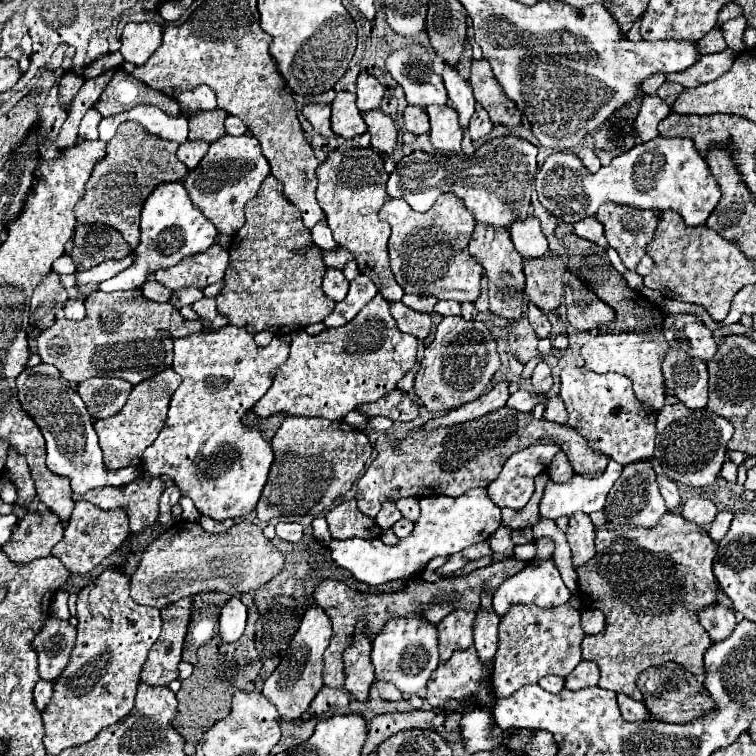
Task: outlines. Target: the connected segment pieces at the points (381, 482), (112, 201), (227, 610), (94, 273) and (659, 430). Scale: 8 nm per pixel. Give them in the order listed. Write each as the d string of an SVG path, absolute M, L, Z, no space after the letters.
M498 382L492 386L492 390L484 392L474 402L450 410L442 418L430 420L426 424L426 432L424 428L422 430L414 428L412 432L408 432L406 438L380 434L374 446L378 454L372 460L370 468L364 472L364 476L358 480L358 492L356 492L358 510L370 518L376 518L386 500L398 500L404 496L424 498L432 496L434 492L444 496L460 496L470 488L488 486L492 480L496 480L504 462L514 452L524 450L530 444L536 444L538 440L546 438L562 448L576 474L598 476L604 472L604 468L608 466L608 456L600 454L600 450L594 450L588 444L588 440L584 440L584 436L580 436L572 426L548 422L546 418L536 420L530 412L524 414L514 408L508 408L506 406L508 396L510 396L508 382Z
M122 122L116 136L108 142L106 156L94 166L86 184L84 198L76 204L80 224L106 224L116 228L134 250L140 244L138 216L144 200L160 182L176 182L188 174L188 168L176 158L178 142L162 140L146 132L138 122Z
M238 596L226 602L220 614L220 636L224 642L236 642L244 634L246 626L246 606Z
M130 252L124 260L106 260L104 264L98 264L96 268L90 268L90 270L86 270L86 272L76 272L78 284L88 284L88 282L100 284L100 282L116 276L116 274L122 272L124 268L132 266L132 264L134 264L134 258L136 258L136 254Z
M676 402L672 406L662 406L658 410L658 422L656 422L654 458L658 460L662 472L672 482L692 488L702 488L718 478L718 472L724 464L726 446L732 434L734 434L732 424L726 418L708 412L706 408L692 410L686 408L682 402Z

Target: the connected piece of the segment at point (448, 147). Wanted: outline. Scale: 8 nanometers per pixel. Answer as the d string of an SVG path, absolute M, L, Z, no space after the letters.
M428 106L426 108L430 116L430 142L436 150L444 154L456 154L460 152L460 142L462 142L462 126L458 122L458 112L450 106Z

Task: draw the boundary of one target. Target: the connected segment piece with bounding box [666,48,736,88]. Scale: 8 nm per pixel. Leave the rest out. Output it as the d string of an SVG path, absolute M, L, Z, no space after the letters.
M726 48L724 52L718 54L706 54L702 56L692 68L684 70L684 72L676 72L676 74L666 74L666 78L670 82L678 82L684 88L694 88L700 84L708 84L712 80L716 80L718 76L722 76L724 72L730 70L732 62L734 62L736 54L732 48Z

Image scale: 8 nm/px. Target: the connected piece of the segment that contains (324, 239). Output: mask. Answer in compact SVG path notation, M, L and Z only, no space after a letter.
M324 220L324 224L316 224L316 228L312 228L312 238L314 238L314 244L322 250L336 250L338 248L326 220Z

